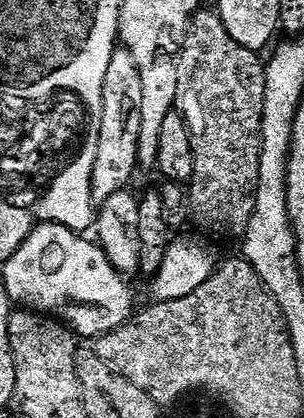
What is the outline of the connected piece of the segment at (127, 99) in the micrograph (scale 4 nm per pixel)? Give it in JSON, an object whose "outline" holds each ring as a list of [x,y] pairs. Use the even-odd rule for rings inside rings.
{"outline":[[[117,47],[112,52],[110,67],[106,67],[106,83],[102,83],[102,131],[98,131],[98,159],[94,161],[92,172],[92,200],[103,203],[110,195],[125,192],[140,165],[138,159],[138,139],[142,135],[142,75],[134,55],[128,49]]]}

